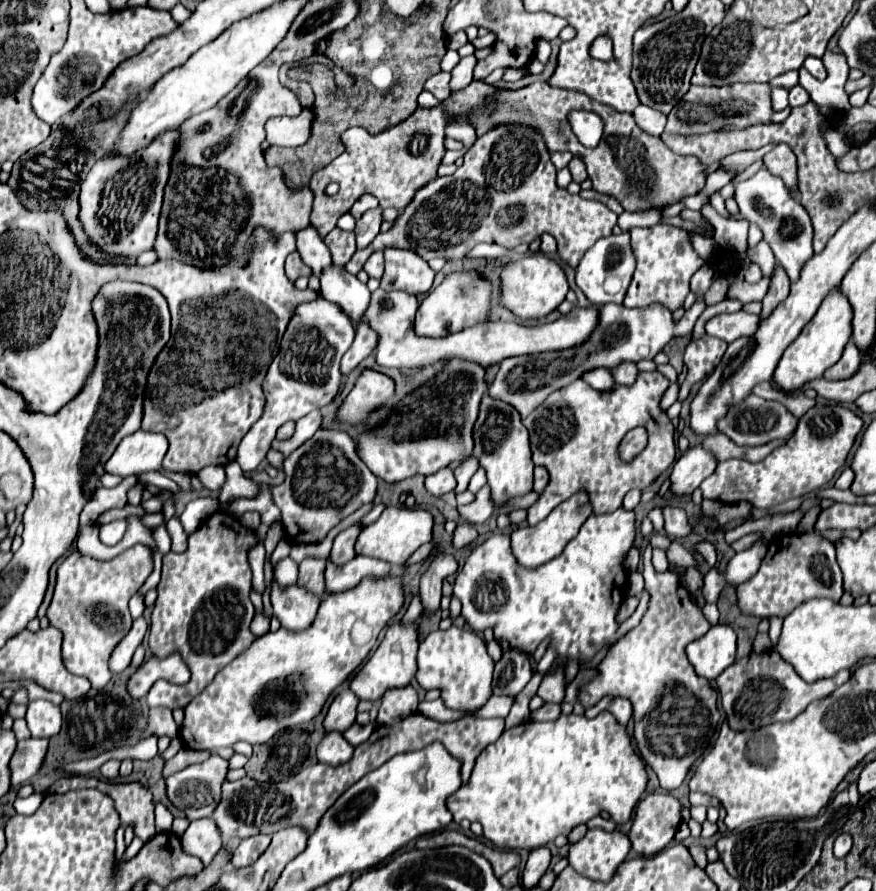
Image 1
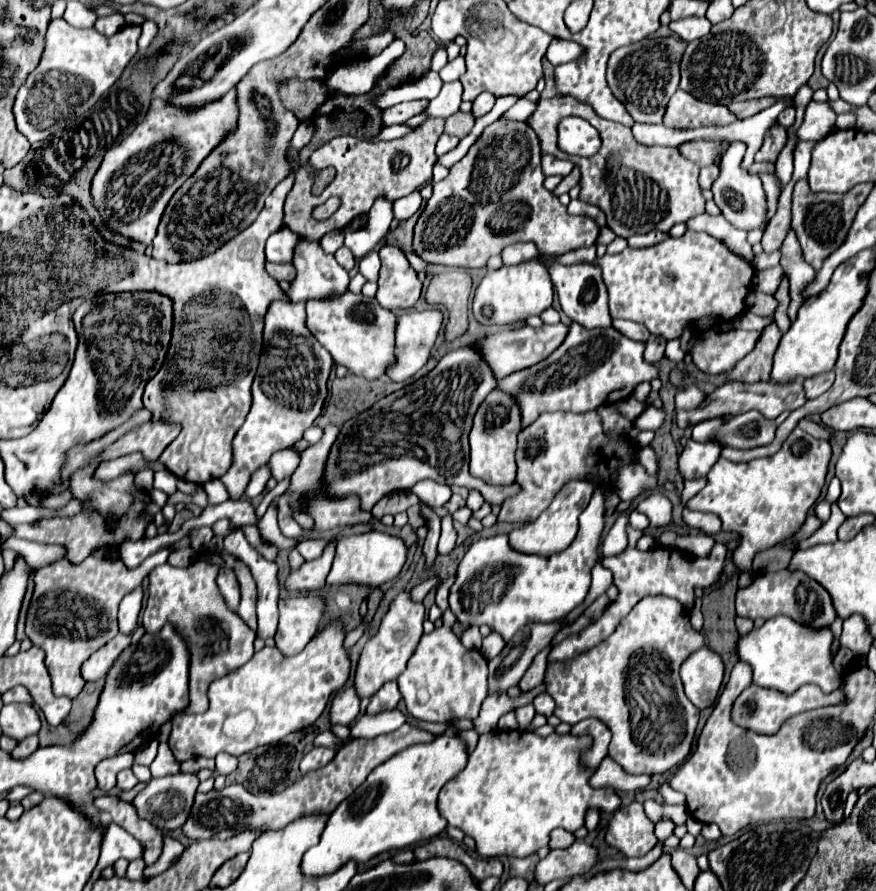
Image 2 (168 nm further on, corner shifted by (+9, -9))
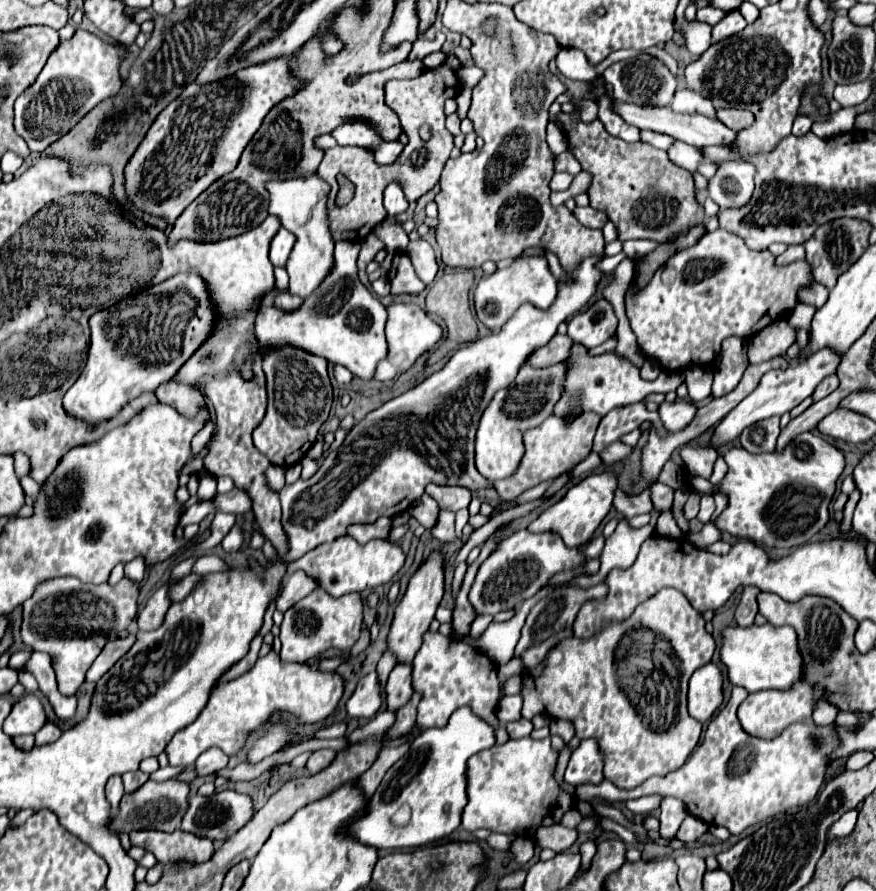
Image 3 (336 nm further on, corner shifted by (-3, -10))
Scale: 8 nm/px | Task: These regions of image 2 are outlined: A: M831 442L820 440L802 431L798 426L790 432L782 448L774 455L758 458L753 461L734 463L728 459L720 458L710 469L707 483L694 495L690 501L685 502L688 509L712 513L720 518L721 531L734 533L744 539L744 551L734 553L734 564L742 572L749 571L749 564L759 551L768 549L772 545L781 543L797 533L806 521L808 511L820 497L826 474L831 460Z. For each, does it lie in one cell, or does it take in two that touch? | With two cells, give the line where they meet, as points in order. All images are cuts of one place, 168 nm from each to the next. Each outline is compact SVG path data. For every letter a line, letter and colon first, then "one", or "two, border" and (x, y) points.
A: one

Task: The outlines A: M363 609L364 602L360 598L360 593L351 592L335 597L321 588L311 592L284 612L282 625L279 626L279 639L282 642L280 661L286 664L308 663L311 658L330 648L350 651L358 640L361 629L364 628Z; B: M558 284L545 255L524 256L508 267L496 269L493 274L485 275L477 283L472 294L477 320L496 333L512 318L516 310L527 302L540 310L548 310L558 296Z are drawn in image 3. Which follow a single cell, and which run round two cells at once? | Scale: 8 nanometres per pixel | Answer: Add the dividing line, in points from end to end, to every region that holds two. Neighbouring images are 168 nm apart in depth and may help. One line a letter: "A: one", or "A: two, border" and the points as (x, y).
A: one
B: one

